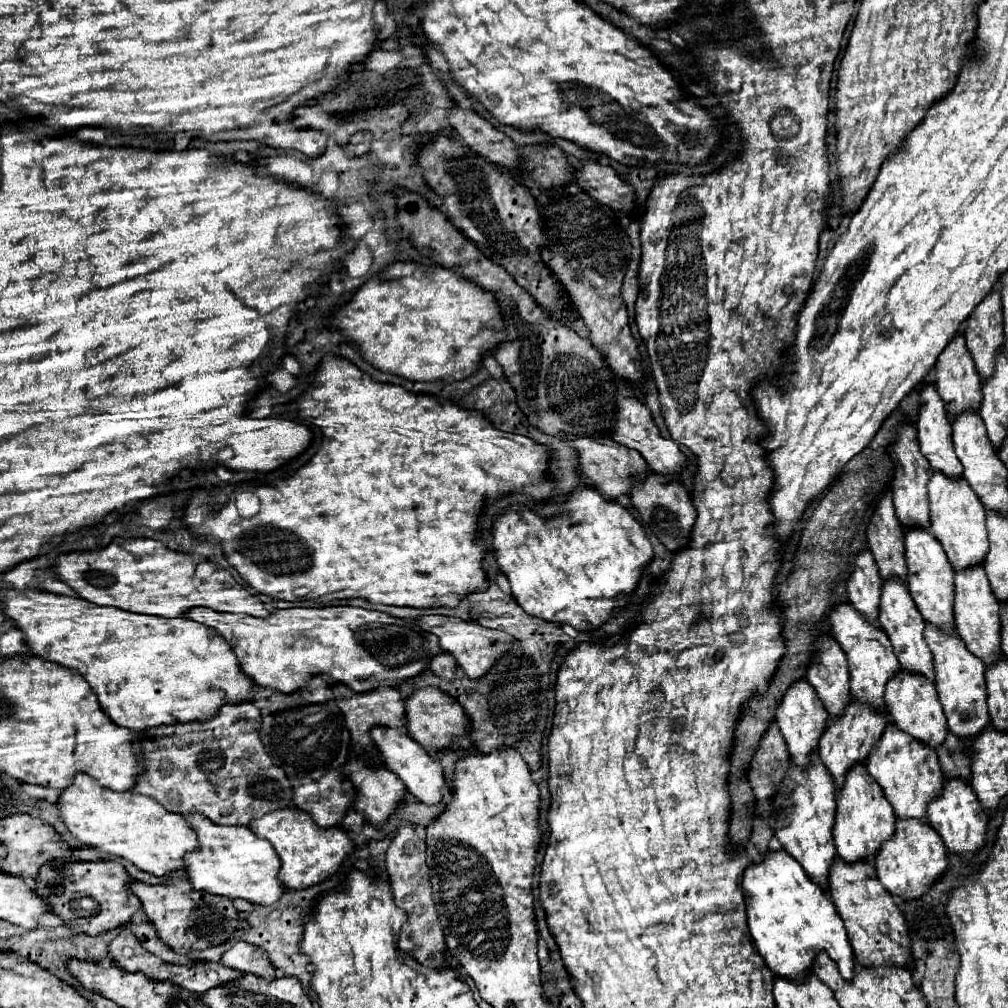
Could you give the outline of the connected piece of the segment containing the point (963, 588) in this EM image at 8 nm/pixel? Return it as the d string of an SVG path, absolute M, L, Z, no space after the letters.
M982 564L972 568L956 570L954 572L954 620L960 638L966 642L966 648L978 656L982 662L992 662L996 656L1002 654L1000 650L1000 614L998 614L998 600L990 588L986 572Z

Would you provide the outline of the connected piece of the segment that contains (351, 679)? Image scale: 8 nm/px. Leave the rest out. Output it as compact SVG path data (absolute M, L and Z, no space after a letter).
M326 606L276 610L266 618L220 614L216 610L190 610L184 618L220 632L238 656L240 670L258 686L290 694L306 686L314 674L330 674L354 692L374 690L380 682L400 682L428 668L428 660L440 654L438 638L422 632L412 620L398 620L384 612Z

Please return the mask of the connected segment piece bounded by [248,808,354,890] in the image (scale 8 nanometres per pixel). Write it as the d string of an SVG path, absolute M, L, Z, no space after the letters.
M282 808L282 810L268 812L262 818L254 818L254 822L248 824L248 828L258 838L266 838L274 846L282 862L278 880L292 890L308 888L332 876L342 864L342 860L346 858L346 854L352 852L354 846L352 840L346 836L346 832L342 832L340 828L320 828L306 812L296 808Z

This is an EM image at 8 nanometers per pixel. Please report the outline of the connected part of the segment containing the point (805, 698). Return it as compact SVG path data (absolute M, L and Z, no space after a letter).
M796 680L792 682L792 686L784 692L784 696L780 698L778 706L776 706L776 722L780 732L784 734L784 740L788 744L788 752L790 758L798 764L804 766L808 762L808 756L812 750L818 748L818 740L826 728L830 714L824 710L820 698L816 696L816 690L812 690L808 680Z

